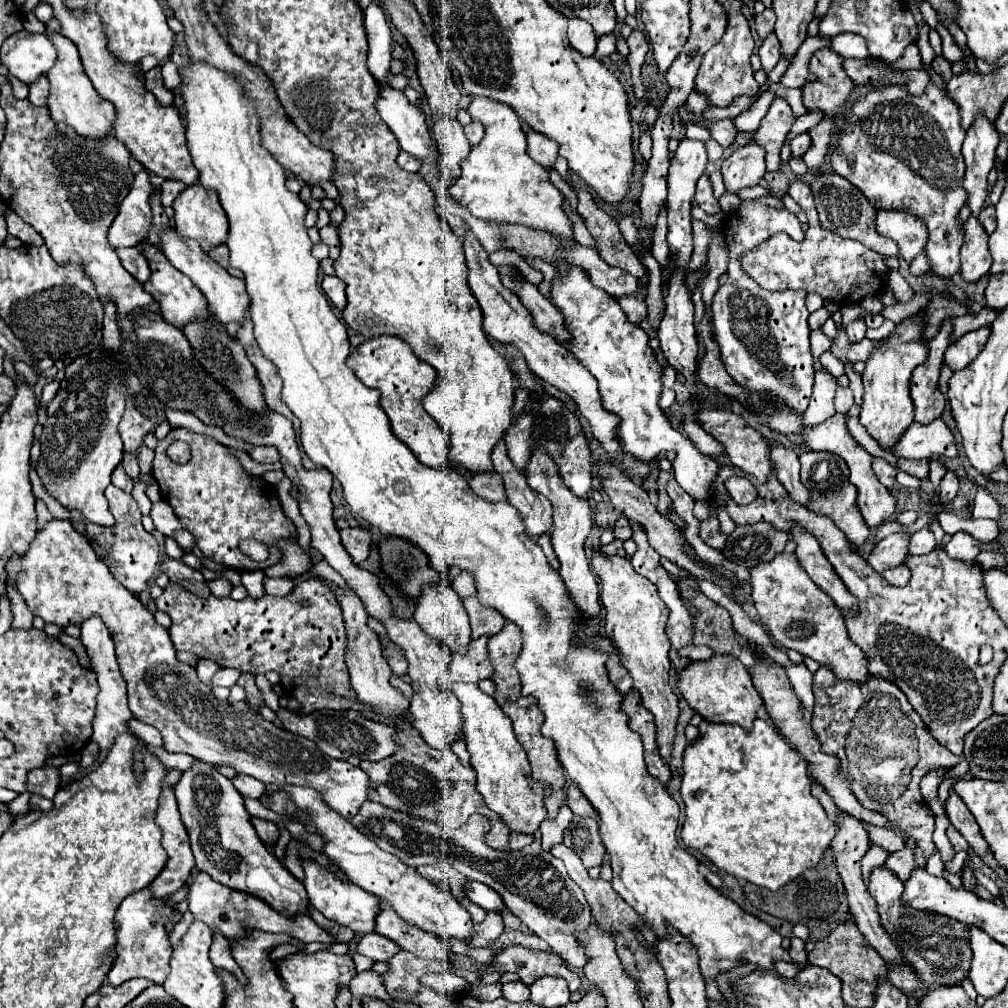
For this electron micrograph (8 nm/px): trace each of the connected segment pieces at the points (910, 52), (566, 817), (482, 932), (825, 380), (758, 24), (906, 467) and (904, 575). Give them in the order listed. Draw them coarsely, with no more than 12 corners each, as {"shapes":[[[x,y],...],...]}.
{"shapes":[[[915,44],[905,50],[903,58],[893,62],[893,68],[901,70],[925,68]],[[569,806],[559,810],[553,822],[541,824],[541,842],[549,850],[561,842],[575,814]],[[487,912],[469,948],[489,948],[503,934],[503,918]],[[827,368],[815,374],[805,410],[807,426],[835,414],[837,378]],[[771,8],[755,14],[755,30],[765,38],[775,26]],[[897,460],[899,470],[929,478],[929,460]],[[897,566],[883,572],[893,586],[905,586],[911,570]]]}

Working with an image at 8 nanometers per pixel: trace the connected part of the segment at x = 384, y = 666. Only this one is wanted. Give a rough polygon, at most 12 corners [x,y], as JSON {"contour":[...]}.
{"contour":[[349,586],[331,588],[347,624],[347,666],[357,698],[383,716],[409,700],[389,684],[383,646]]}

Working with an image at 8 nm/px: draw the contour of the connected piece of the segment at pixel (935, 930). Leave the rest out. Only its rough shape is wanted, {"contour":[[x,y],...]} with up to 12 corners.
{"contour":[[871,870],[881,924],[933,990],[969,974],[967,926],[901,908],[903,882]]}

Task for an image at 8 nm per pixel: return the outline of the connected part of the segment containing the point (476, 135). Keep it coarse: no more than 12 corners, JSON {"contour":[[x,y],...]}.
{"contour":[[481,122],[467,124],[465,136],[471,146],[481,142],[485,128]]}

